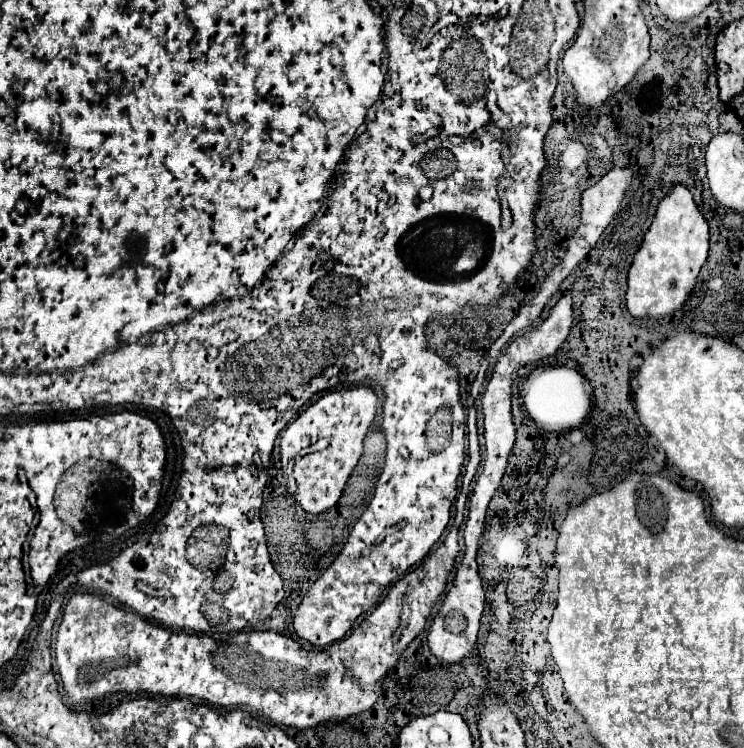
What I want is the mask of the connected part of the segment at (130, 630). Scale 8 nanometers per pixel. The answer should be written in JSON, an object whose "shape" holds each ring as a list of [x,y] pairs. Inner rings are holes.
{"shape":[[[469,447],[467,451],[467,463],[463,473],[463,487],[455,499],[455,521],[453,521],[453,533],[447,533],[445,541],[429,555],[425,561],[409,575],[399,579],[387,597],[357,625],[351,635],[347,635],[341,641],[335,641],[327,649],[317,651],[305,651],[295,639],[285,637],[277,631],[239,631],[229,635],[191,635],[183,631],[169,631],[167,627],[161,627],[157,623],[151,623],[145,617],[139,617],[135,613],[129,613],[121,607],[115,607],[105,597],[91,595],[91,593],[75,593],[63,611],[63,621],[57,631],[57,645],[55,645],[55,659],[59,665],[63,689],[67,697],[73,703],[81,701],[93,701],[103,699],[111,693],[125,691],[125,693],[153,693],[153,695],[165,695],[165,697],[187,697],[187,699],[199,699],[211,707],[227,709],[227,707],[249,707],[261,717],[267,717],[271,723],[277,725],[291,725],[295,729],[307,729],[317,723],[327,723],[329,719],[345,719],[363,711],[369,711],[381,691],[381,679],[389,669],[395,667],[395,659],[399,657],[399,651],[403,651],[409,641],[419,635],[423,629],[425,617],[429,617],[433,601],[441,595],[445,589],[447,577],[453,569],[459,543],[457,543],[457,529],[463,521],[463,507],[469,493],[469,483],[477,471],[477,465],[481,461],[479,447]],[[413,589],[413,599],[409,603],[411,615],[407,621],[407,627],[399,627],[401,617],[401,603]]]}

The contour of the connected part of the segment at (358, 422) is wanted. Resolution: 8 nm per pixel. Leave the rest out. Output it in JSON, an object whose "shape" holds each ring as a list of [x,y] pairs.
{"shape":[[[341,387],[337,391],[327,391],[319,401],[299,413],[299,417],[285,429],[279,445],[283,451],[281,459],[283,465],[297,467],[287,471],[289,479],[285,479],[285,487],[305,511],[323,513],[339,501],[341,491],[361,457],[363,439],[373,423],[375,409],[377,395],[371,387]]]}

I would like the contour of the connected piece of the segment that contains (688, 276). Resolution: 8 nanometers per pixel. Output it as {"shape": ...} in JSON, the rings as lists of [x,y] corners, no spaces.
{"shape":[[[675,183],[669,193],[659,201],[653,223],[649,227],[649,231],[643,235],[643,241],[633,257],[633,263],[629,267],[629,275],[627,275],[627,293],[625,293],[625,305],[627,311],[633,317],[663,317],[669,315],[671,311],[679,309],[685,299],[691,295],[693,287],[695,287],[695,279],[699,275],[701,265],[707,259],[707,251],[709,251],[709,227],[707,221],[703,219],[701,211],[697,209],[691,191],[681,185]]]}

